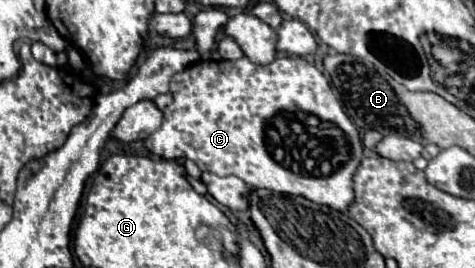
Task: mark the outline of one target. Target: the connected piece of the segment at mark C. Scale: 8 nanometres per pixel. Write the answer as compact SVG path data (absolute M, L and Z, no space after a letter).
M279 56L275 58L271 64L267 66L259 66L253 64L249 58L239 58L239 60L221 60L221 62L213 62L213 60L197 60L197 64L185 68L183 72L179 72L177 76L173 76L171 80L171 94L173 94L173 104L169 104L163 110L163 124L157 132L153 132L147 140L145 146L149 152L161 156L161 158L185 158L185 160L193 160L201 172L213 172L217 176L237 176L241 178L245 184L249 184L251 188L267 188L273 192L281 192L281 194L291 194L291 196L303 196L315 204L325 204L333 210L339 212L347 212L349 206L353 204L355 196L353 196L353 174L359 168L361 160L363 160L363 144L359 144L359 132L355 128L355 124L349 120L349 116L343 112L339 100L335 98L327 78L307 60L299 58L299 56Z

